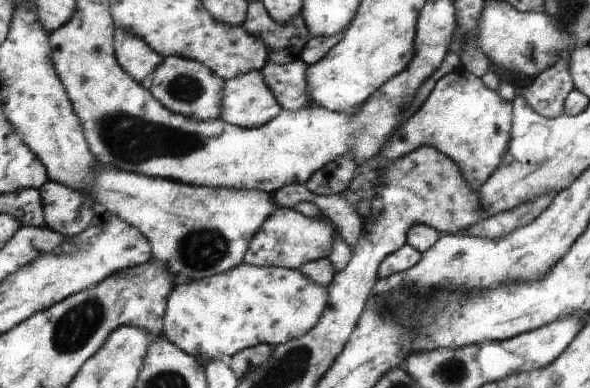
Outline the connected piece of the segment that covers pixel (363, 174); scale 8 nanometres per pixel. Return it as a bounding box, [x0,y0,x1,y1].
[343,69,513,206]

